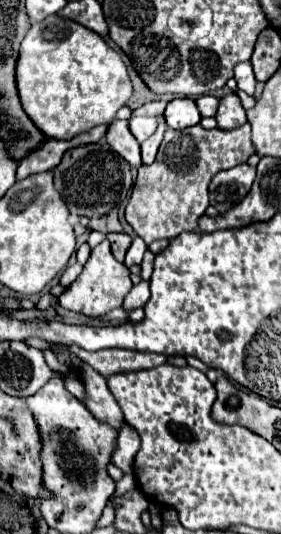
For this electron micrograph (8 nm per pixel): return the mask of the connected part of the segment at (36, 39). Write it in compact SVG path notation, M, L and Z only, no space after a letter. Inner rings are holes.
M48 16L42 22L32 24L20 46L16 84L24 112L32 122L48 136L56 140L72 140L74 136L92 130L100 124L110 124L116 112L128 102L132 94L132 82L120 54L106 44L102 36L86 26L60 16Z

